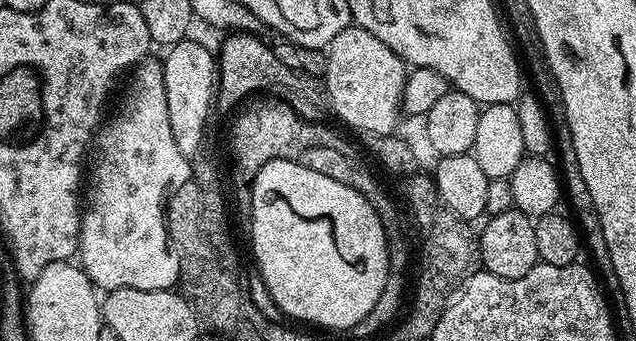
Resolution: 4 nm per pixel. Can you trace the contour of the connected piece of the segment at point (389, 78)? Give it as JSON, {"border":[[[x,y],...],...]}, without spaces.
{"border":[[[350,23],[343,31],[339,31],[339,35],[335,35],[335,39],[331,39],[331,43],[327,46],[323,84],[328,93],[328,104],[333,113],[337,112],[337,117],[343,124],[350,125],[361,133],[387,136],[398,128],[403,117],[402,97],[405,93],[406,76],[407,66],[401,57],[395,55],[395,51],[391,51],[387,43],[375,39],[371,31],[361,29],[358,25]]]}

